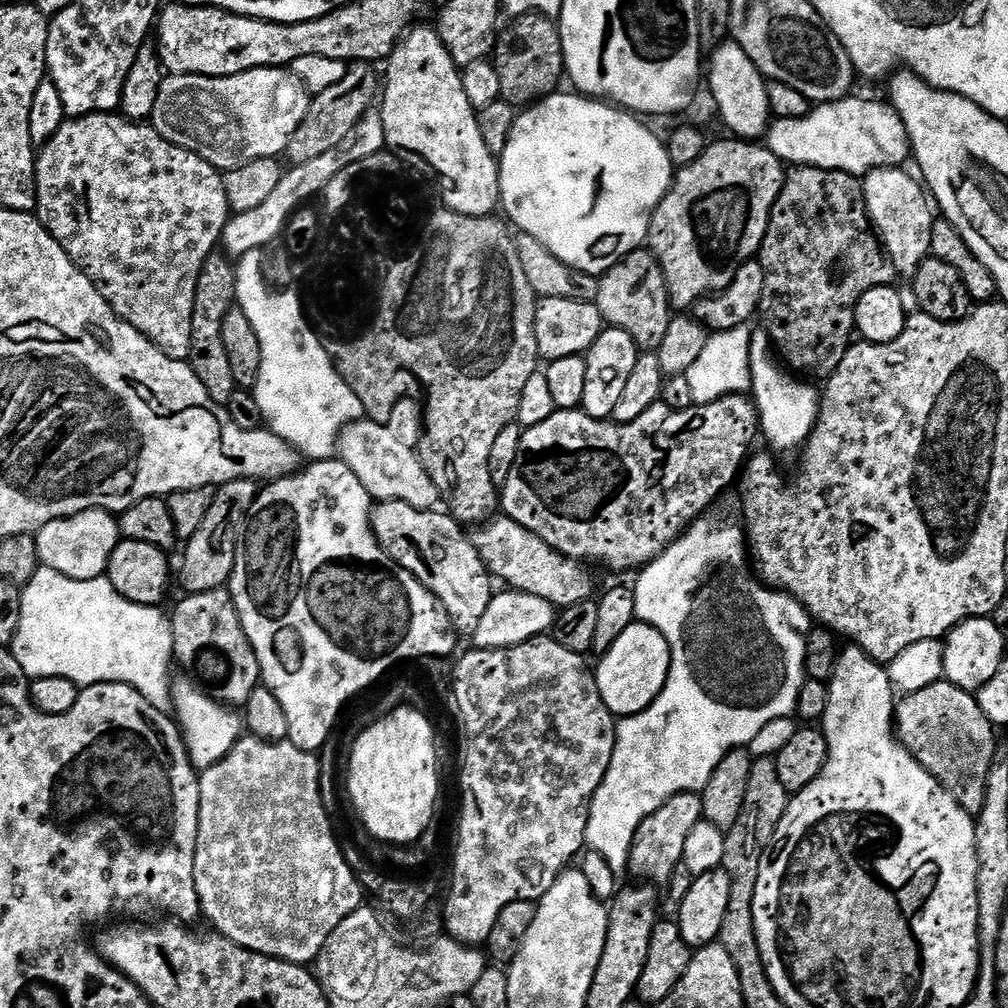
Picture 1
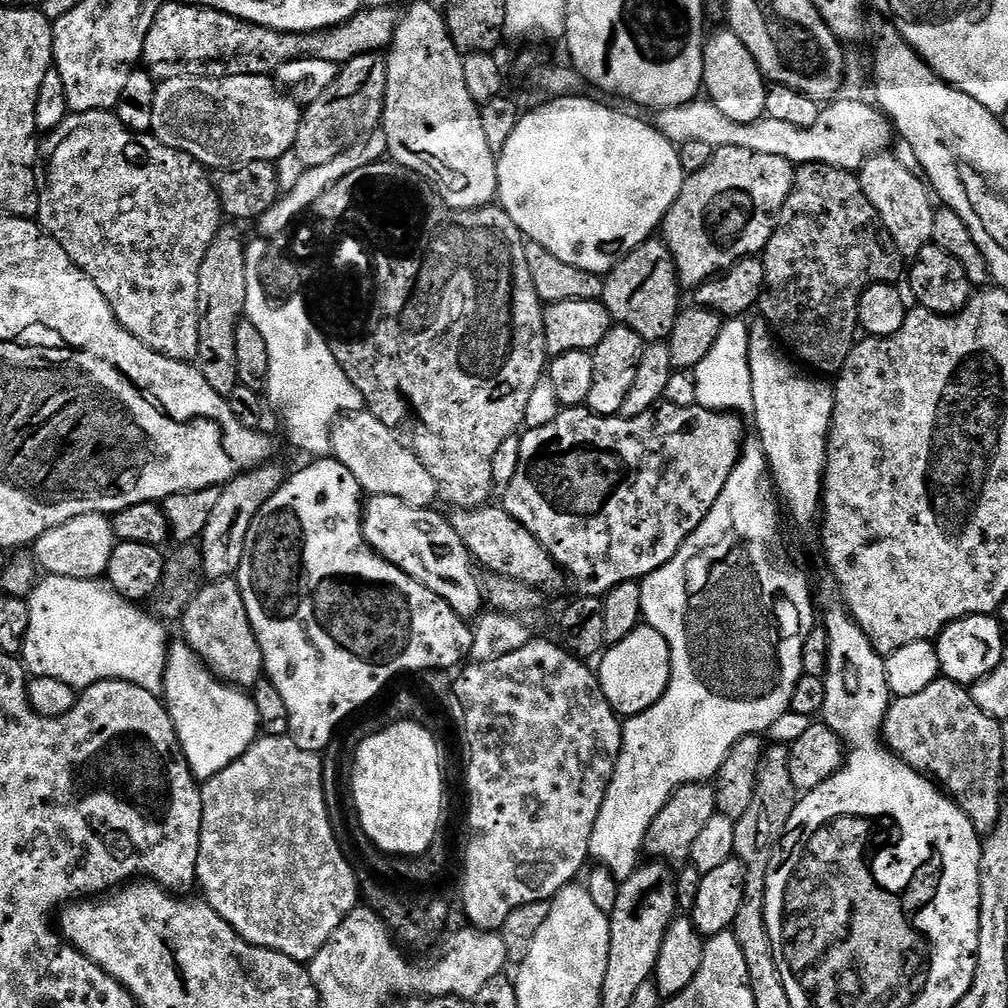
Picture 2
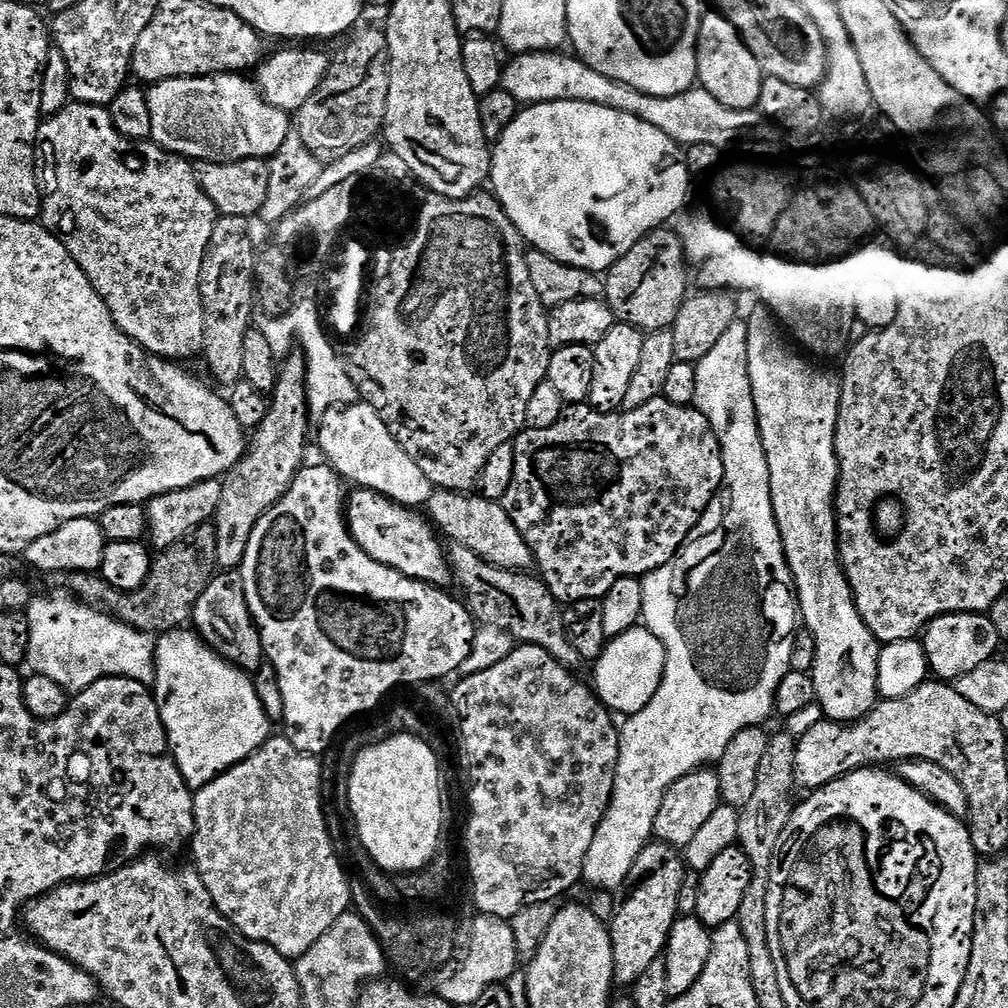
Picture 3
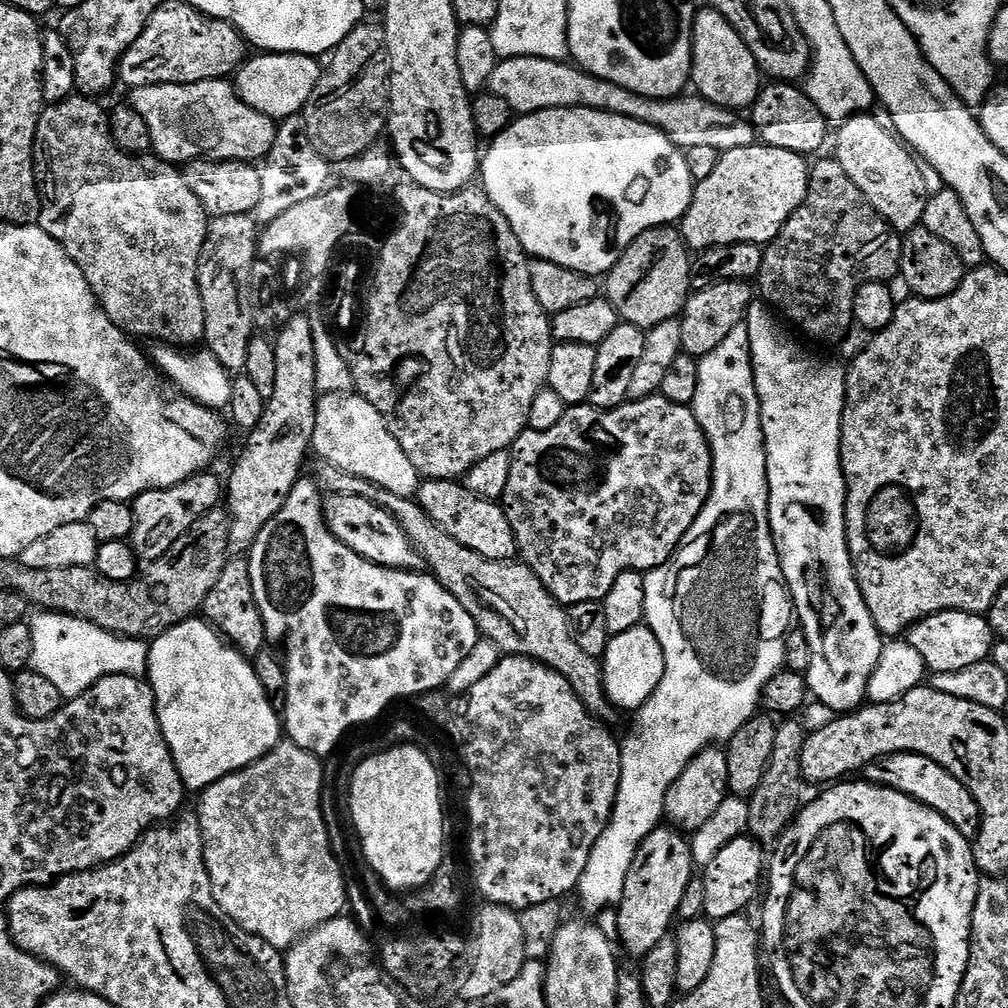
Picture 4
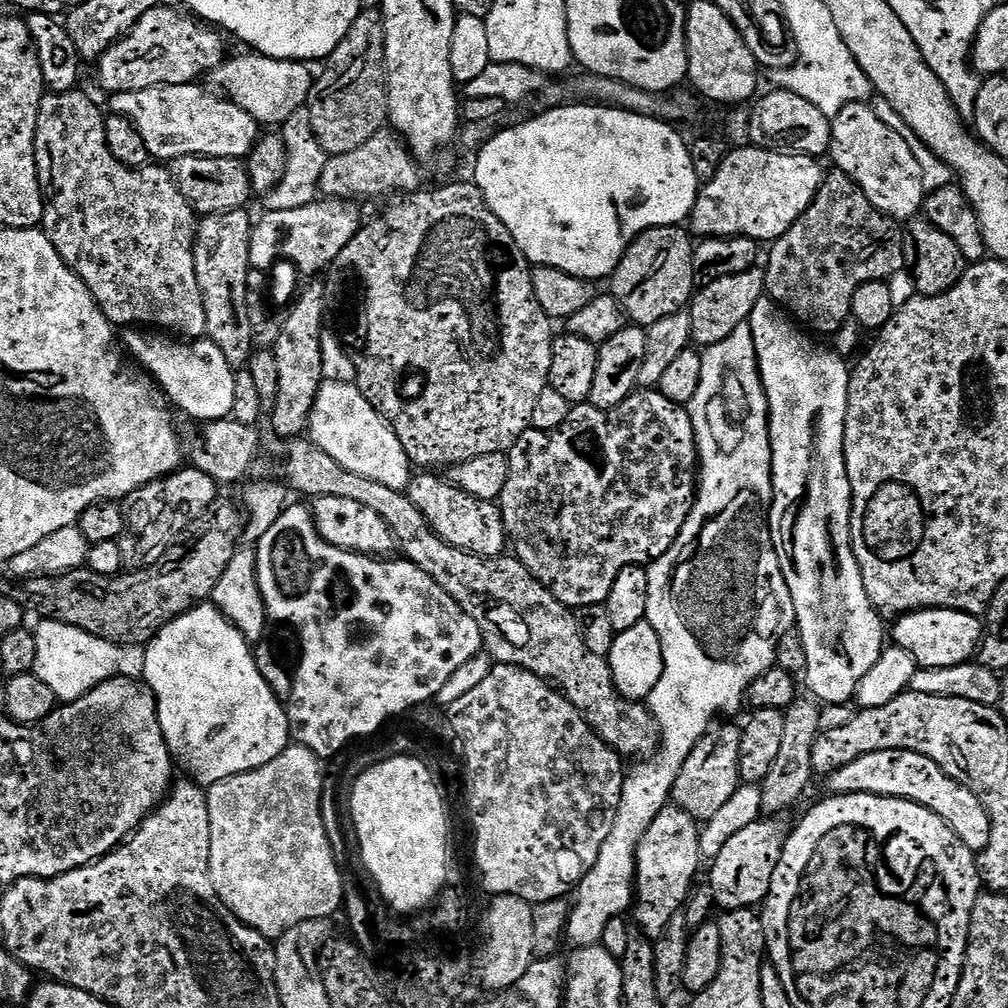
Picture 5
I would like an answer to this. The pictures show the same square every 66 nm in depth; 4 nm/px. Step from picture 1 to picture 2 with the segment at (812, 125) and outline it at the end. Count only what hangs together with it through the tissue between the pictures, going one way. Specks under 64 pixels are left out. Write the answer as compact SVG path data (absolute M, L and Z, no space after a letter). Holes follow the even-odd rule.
M697 98L682 106L659 109L655 113L654 127L671 144L677 146L686 142L706 142L706 146L713 150L738 146L742 150L754 150L758 154L778 154L778 158L786 158L793 166L825 164L847 172L856 172L869 158L893 147L894 129L892 121L879 107L856 100L860 98L844 99L829 103L821 111L818 122L814 122L814 126L809 128L790 126L779 118L770 118L767 115L763 120L755 120L753 124L730 122L730 118L726 118L726 114L722 114L722 110L718 110L718 106L714 106L707 98Z

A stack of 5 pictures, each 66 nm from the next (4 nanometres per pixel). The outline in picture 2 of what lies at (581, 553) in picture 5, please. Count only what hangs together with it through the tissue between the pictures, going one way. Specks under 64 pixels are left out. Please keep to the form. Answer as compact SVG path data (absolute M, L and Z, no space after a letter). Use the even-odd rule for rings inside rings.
M661 402L637 416L599 416L587 406L564 408L558 414L558 418L554 418L554 422L527 429L520 436L518 474L514 474L514 482L510 482L510 486L502 493L502 507L523 528L530 530L530 534L534 534L534 538L546 549L550 558L554 558L554 562L559 564L560 571L564 573L570 584L577 588L576 592L580 596L603 597L620 583L643 581L644 577L651 572L666 566L666 562L670 562L670 558L678 554L686 538L690 538L690 534L702 523L706 514L710 514L710 506L718 502L718 494L722 494L722 486L726 486L726 478L730 478L734 466L740 461L740 450L746 439L746 433L736 420L739 419L732 414L712 412L708 408L699 406L683 408L667 402Z

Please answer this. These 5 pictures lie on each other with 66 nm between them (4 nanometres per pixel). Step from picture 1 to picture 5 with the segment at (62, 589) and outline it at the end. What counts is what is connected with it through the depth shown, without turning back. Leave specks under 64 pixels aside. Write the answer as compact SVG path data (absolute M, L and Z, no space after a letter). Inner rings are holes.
M41 619L39 623L34 628L36 649L32 672L46 682L60 704L73 704L102 682L115 680L117 676L125 676L128 680L143 677L146 666L143 647L106 642L94 634L86 634L86 630L78 630L78 626L57 620Z

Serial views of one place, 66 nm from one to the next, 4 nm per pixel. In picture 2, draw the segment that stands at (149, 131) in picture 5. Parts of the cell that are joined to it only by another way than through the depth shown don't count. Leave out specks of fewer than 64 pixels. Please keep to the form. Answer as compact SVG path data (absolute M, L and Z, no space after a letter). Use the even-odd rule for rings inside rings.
M179 76L157 87L151 135L175 152L190 154L209 170L227 170L259 160L276 162L295 149L302 115L301 105L296 105L287 94L268 76Z

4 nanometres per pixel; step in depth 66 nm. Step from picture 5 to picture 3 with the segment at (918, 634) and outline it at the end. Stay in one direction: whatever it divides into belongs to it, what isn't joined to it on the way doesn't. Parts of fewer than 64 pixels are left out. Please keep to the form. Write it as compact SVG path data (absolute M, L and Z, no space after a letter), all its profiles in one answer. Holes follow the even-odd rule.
M951 612L939 616L924 629L922 643L931 675L944 682L955 682L962 674L970 674L970 670L982 666L982 662L993 659L1002 647L991 615L978 612Z

